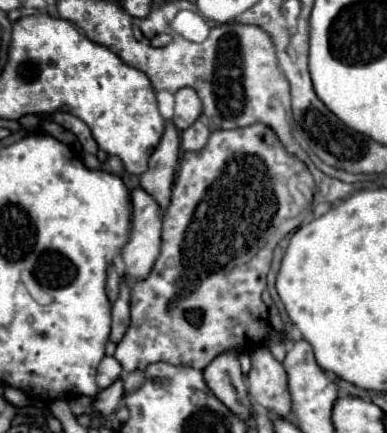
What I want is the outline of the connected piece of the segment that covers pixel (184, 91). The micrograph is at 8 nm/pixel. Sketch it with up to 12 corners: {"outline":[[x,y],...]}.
{"outline":[[193,88],[175,94],[173,124],[189,128],[201,116],[203,104]]}

